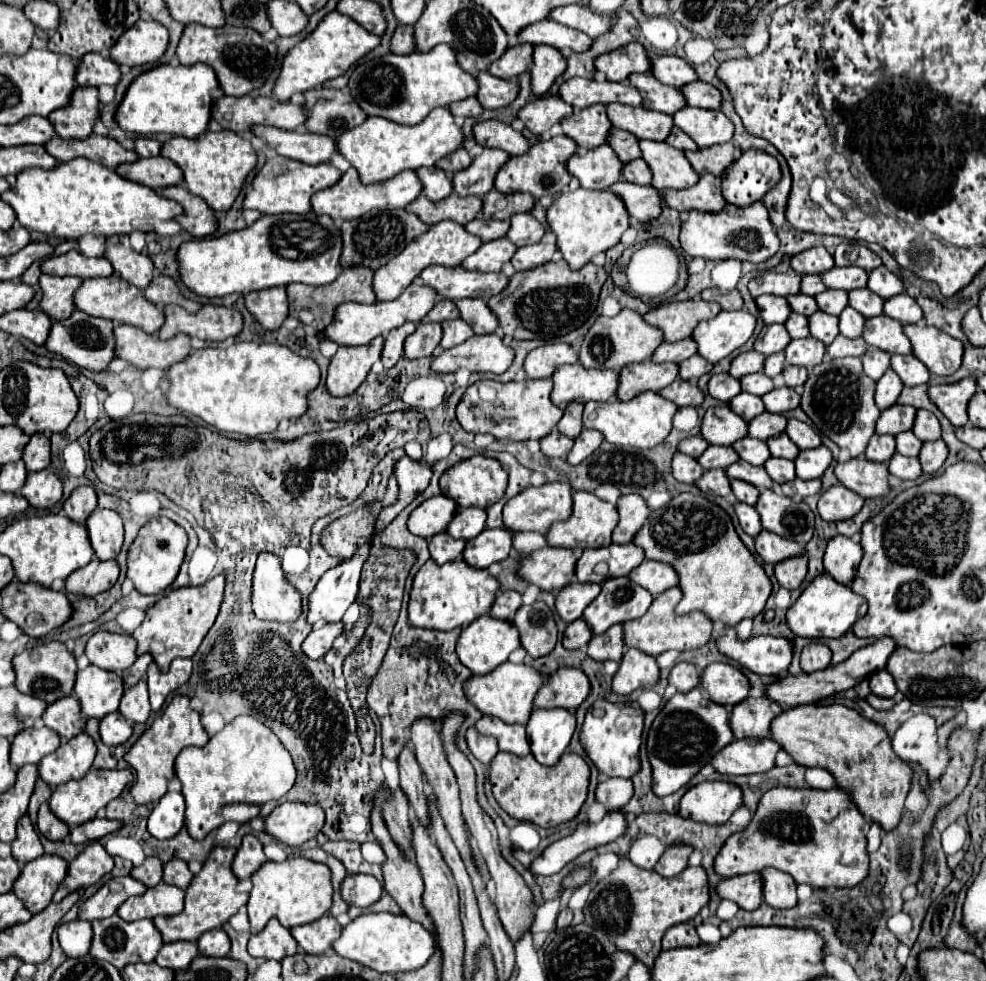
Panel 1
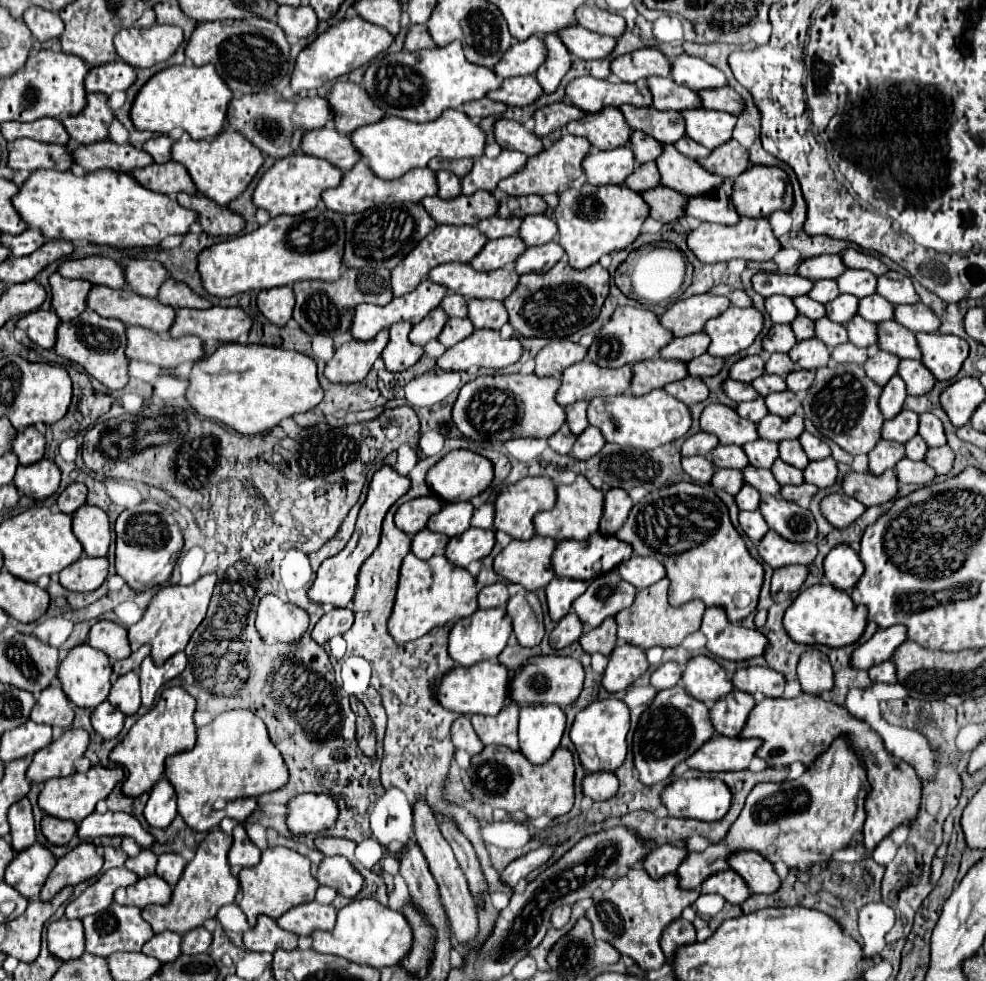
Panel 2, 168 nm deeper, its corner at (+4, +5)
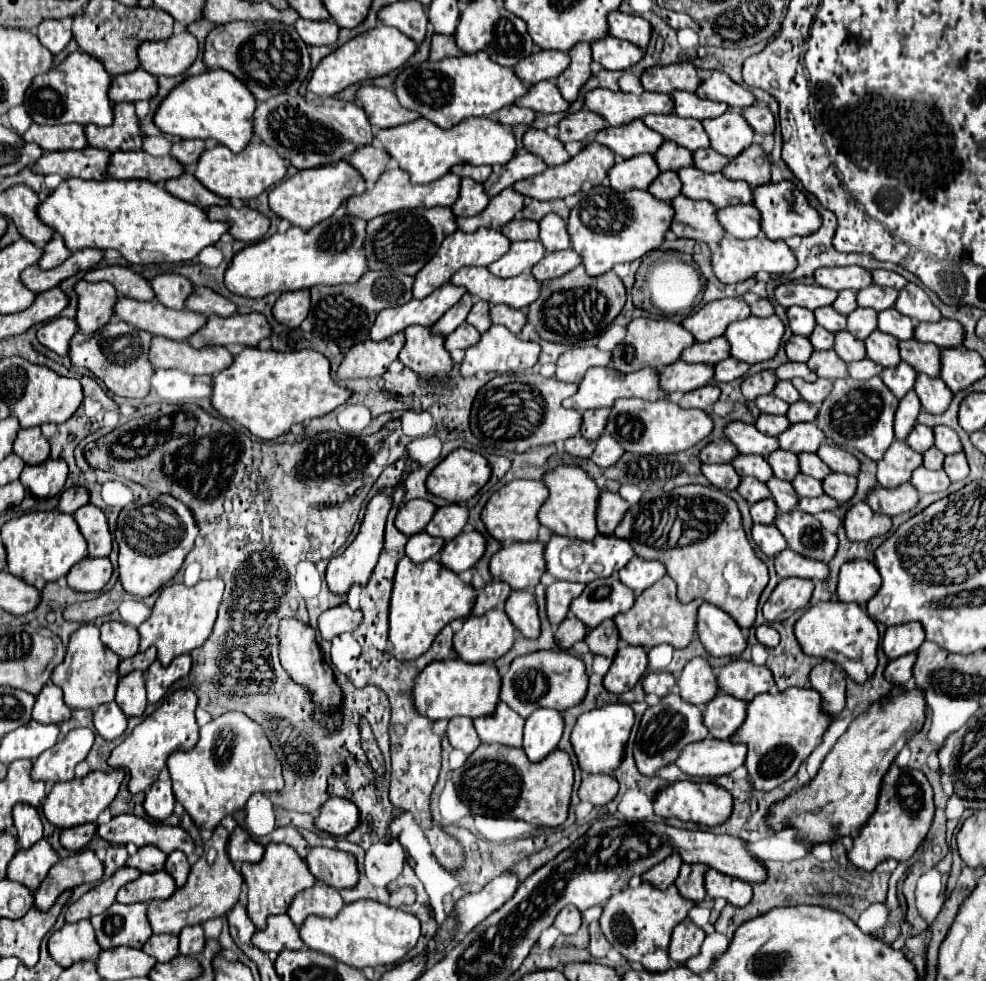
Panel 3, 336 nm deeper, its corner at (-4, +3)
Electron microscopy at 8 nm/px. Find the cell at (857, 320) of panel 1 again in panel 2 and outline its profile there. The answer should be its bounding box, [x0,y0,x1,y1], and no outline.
[847,315,877,347]

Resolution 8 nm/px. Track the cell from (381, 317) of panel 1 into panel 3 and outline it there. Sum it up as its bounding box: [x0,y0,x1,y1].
[371,283,467,341]

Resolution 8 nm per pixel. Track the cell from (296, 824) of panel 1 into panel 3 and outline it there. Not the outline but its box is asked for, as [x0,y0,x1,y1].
[315,797,359,837]

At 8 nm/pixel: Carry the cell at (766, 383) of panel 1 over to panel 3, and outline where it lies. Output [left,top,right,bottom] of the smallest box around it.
[773,381,801,403]

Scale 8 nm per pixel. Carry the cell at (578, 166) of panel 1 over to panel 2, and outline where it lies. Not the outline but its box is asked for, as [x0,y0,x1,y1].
[583,147,635,185]

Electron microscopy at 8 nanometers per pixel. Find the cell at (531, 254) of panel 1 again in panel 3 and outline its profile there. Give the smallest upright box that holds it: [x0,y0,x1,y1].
[533,249,583,281]

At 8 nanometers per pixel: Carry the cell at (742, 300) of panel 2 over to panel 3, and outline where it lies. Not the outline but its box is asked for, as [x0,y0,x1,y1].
[751,297,775,317]

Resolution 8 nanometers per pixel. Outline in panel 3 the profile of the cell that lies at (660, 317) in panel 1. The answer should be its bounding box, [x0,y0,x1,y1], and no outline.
[683,297,751,341]

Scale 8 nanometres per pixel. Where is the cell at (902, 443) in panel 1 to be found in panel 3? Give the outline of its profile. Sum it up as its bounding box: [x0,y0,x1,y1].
[923,447,945,469]

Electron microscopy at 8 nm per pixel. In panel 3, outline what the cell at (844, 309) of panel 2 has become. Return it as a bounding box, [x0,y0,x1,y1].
[847,309,877,339]

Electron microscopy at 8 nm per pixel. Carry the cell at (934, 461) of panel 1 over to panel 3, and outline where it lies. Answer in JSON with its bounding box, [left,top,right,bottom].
[945,453,969,481]

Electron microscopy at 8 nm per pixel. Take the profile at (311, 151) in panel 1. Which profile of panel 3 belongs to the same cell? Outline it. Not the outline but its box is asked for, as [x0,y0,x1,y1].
[351,145,391,187]

